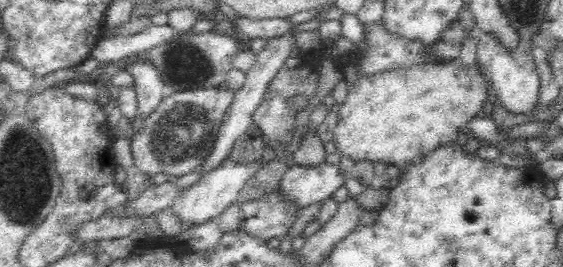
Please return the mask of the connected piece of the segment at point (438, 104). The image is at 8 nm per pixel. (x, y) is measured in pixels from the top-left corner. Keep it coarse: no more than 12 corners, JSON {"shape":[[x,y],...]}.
{"shape":[[481,61],[408,62],[348,87],[333,142],[400,166],[495,91]]}

